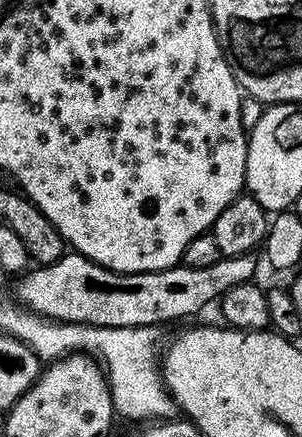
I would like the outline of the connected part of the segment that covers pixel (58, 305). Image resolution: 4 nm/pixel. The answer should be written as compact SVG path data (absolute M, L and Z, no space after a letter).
M67 252L55 263L36 267L24 273L18 280L16 299L21 306L38 316L69 324L99 325L100 328L144 328L161 326L163 322L198 315L206 302L223 296L237 285L250 283L256 276L257 259L252 253L239 256L224 256L214 266L187 267L177 265L161 271L115 272L109 271L83 255Z

